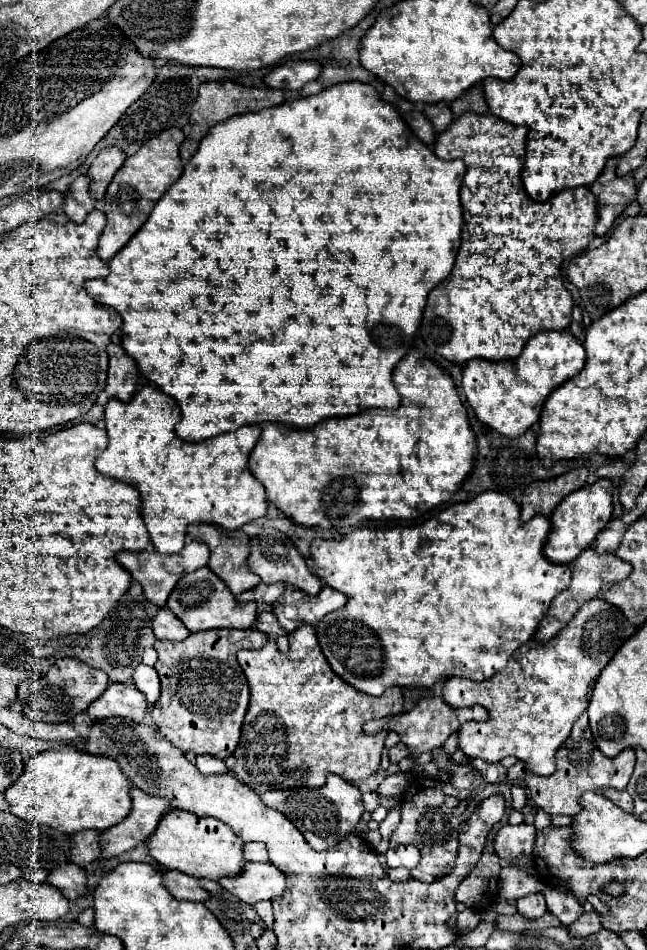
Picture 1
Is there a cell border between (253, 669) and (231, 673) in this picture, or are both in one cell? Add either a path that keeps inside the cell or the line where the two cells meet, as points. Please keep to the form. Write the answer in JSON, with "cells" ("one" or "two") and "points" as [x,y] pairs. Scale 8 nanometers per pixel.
{"cells":"two","points":[[242,727],[243,718],[245,717],[250,700],[250,692],[246,676],[238,663],[237,654],[241,650],[261,649],[269,638]]}

